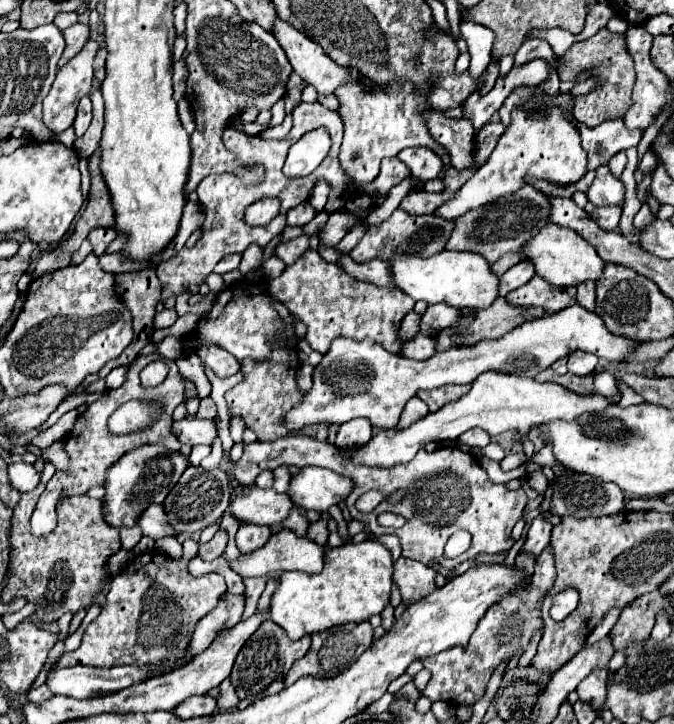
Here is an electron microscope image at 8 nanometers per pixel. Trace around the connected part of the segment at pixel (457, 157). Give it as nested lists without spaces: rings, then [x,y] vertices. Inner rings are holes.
[[[437,109],[427,111],[425,119],[433,139],[437,139],[451,153],[451,165],[455,169],[473,167],[471,155],[475,151],[477,129],[469,125],[467,119],[447,119]]]

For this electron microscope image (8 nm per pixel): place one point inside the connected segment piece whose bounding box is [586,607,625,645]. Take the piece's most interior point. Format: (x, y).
(599, 632)

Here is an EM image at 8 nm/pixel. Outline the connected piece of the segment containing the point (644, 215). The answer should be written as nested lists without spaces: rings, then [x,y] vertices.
[[[643,203],[643,205],[641,205],[641,209],[639,209],[639,213],[635,215],[635,227],[637,227],[637,229],[641,229],[641,227],[649,225],[653,219],[655,219],[655,217],[651,215],[649,205],[647,205],[647,203]]]

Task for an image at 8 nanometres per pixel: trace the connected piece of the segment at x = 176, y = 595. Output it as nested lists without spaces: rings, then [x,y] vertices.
[[[187,539],[183,543],[183,557],[179,561],[165,559],[163,567],[155,565],[153,559],[149,563],[141,563],[141,559],[135,557],[119,575],[111,579],[107,603],[101,615],[85,629],[79,649],[63,655],[57,667],[141,667],[145,663],[173,663],[173,659],[181,659],[181,651],[189,647],[197,621],[213,611],[221,595],[227,591],[221,575],[209,573],[205,577],[193,577],[187,571],[187,563],[195,557],[197,547],[197,541]]]

